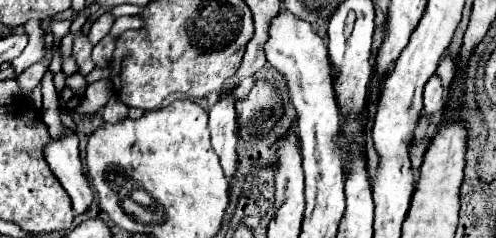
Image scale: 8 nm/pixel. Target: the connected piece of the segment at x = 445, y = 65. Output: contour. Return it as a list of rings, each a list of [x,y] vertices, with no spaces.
[[[443,57],[439,61],[439,77],[441,77],[441,83],[445,89],[449,89],[453,77],[455,77],[455,69],[453,69],[453,61],[449,57]]]

